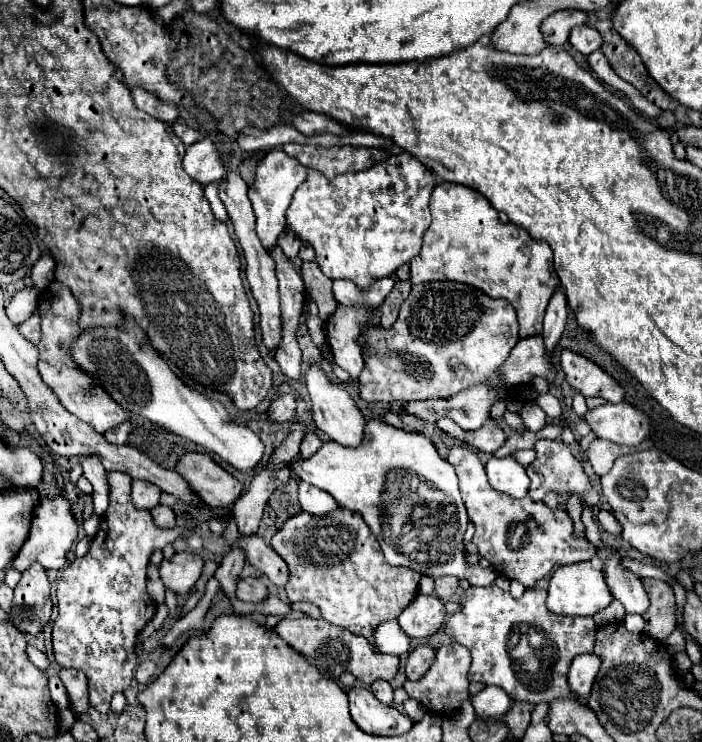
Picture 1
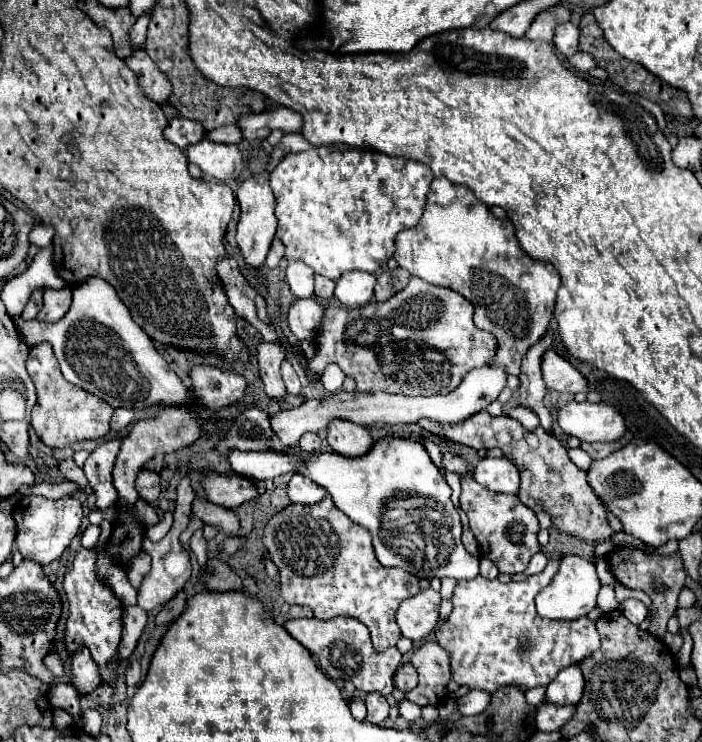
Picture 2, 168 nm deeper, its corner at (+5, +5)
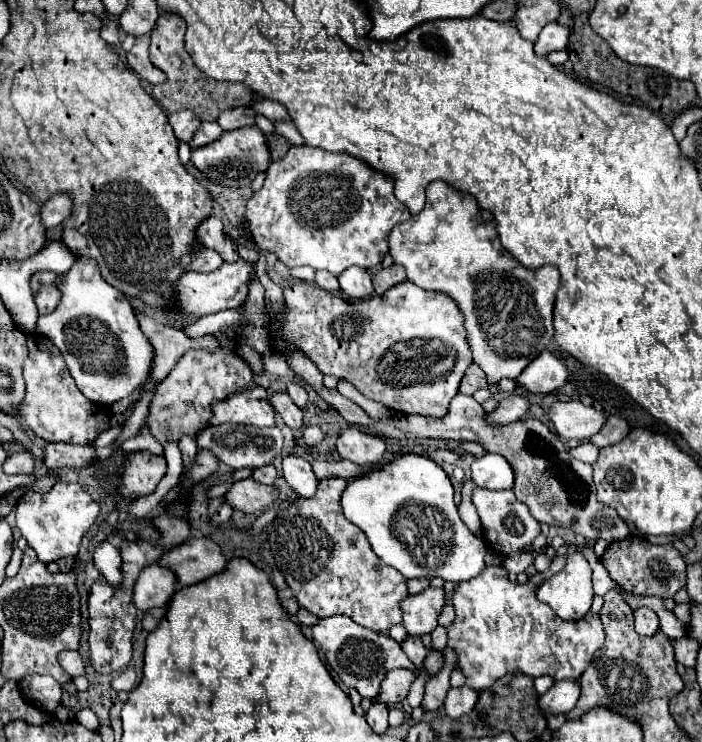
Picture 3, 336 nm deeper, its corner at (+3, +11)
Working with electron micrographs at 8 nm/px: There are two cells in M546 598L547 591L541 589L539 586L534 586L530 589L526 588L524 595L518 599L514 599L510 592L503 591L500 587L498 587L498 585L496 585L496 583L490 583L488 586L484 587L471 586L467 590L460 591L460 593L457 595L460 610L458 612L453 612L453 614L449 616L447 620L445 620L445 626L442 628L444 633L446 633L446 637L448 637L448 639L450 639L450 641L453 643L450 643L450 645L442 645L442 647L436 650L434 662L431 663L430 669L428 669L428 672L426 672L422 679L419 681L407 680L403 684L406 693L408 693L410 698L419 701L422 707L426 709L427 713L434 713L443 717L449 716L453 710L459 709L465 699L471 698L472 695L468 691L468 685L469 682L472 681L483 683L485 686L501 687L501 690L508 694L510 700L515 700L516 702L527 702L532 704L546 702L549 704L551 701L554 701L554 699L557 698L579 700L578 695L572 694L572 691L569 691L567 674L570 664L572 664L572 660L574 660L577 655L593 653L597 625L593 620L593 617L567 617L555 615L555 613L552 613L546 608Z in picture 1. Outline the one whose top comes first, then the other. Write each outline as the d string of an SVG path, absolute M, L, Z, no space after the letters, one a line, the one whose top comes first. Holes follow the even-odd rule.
M490 583L488 586L484 587L471 586L467 590L460 591L457 595L460 610L458 612L453 612L453 614L445 620L445 626L443 626L442 630L446 633L445 635L450 641L457 643L457 645L464 646L465 649L469 649L471 654L471 664L467 673L469 682L477 681L478 683L483 683L485 686L501 687L501 690L508 694L510 700L515 700L516 702L527 702L532 704L546 702L549 704L557 698L579 700L578 695L572 694L572 691L569 691L567 674L572 660L574 660L577 655L593 653L597 625L593 617L567 617L555 615L555 613L552 613L546 608L546 598L547 591L541 589L539 586L534 586L530 589L526 588L524 595L518 599L514 599L510 592L503 591L496 583Z
M457 643L442 645L436 650L434 662L431 663L428 672L419 681L407 680L403 687L409 697L419 701L426 709L427 713L434 713L443 717L449 716L455 709L462 706L465 699L471 698L468 691L469 680L467 673L471 664L471 654L469 649L465 649Z

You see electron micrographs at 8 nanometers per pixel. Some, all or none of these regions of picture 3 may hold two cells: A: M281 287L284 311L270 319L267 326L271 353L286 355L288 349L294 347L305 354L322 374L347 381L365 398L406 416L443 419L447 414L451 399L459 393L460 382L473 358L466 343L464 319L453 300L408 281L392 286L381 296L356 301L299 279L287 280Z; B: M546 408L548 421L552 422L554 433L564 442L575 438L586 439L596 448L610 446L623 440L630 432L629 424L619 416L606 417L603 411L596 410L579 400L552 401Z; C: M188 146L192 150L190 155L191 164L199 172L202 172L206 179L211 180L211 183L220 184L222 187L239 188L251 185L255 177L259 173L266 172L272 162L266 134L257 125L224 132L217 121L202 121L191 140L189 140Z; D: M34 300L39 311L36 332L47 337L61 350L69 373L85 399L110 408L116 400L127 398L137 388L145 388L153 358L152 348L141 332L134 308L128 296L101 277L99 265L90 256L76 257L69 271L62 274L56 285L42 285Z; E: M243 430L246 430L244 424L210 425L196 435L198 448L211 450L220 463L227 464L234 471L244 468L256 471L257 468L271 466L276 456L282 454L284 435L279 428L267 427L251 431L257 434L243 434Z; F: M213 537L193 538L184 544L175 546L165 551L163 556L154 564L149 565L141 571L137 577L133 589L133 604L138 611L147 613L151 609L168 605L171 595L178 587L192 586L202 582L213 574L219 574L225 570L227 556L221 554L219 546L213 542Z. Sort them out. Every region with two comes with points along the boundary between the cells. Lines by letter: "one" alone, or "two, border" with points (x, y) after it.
A: one
B: two, border (606, 417), (601, 427), (586, 439)
C: two, border (223, 131), (216, 139), (192, 151)
D: two, border (56, 285), (60, 292), (60, 300), (48, 313), (40, 315)
E: one
F: two, border (156, 562), (159, 566), (164, 567), (176, 579), (179, 585)

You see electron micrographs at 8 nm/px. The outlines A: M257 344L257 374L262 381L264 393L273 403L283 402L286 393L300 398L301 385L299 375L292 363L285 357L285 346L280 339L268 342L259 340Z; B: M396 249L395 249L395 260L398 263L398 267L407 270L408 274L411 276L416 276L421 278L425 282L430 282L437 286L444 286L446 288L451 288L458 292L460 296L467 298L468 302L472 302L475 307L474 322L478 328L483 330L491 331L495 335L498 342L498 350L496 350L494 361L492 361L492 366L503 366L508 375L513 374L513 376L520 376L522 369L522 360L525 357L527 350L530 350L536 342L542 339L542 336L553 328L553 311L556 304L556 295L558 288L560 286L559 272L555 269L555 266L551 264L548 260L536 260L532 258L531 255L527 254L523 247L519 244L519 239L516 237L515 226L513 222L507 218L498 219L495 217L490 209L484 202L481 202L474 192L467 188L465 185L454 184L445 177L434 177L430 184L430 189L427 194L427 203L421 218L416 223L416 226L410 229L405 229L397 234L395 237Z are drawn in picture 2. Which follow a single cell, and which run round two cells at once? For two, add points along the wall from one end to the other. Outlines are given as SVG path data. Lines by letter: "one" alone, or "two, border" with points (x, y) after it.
A: two, border (285, 357), (279, 366), (279, 372), (286, 392)
B: one

